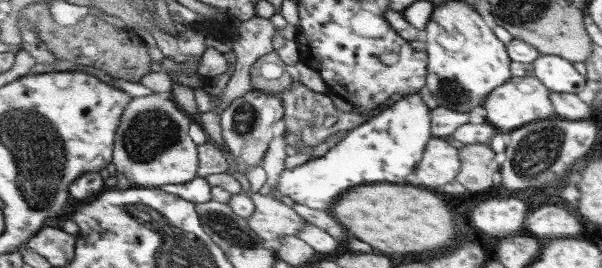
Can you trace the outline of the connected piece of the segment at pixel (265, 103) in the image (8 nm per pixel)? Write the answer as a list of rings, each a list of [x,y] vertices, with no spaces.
[[[251,89],[233,99],[233,104],[223,112],[223,136],[222,145],[225,149],[229,147],[229,154],[232,156],[232,162],[235,164],[233,170],[230,168],[228,174],[232,176],[235,172],[245,176],[245,172],[249,167],[261,165],[265,152],[271,146],[273,140],[273,128],[277,124],[282,123],[284,118],[285,107],[281,95],[266,93],[260,90]]]

